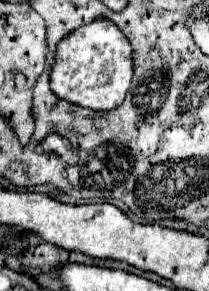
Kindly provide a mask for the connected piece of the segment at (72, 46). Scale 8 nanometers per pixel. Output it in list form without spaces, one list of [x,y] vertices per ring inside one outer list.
[[[95,20],[67,34],[55,50],[55,66],[51,68],[51,90],[71,104],[91,110],[113,110],[121,106],[133,80],[133,50],[121,30],[107,20]]]

